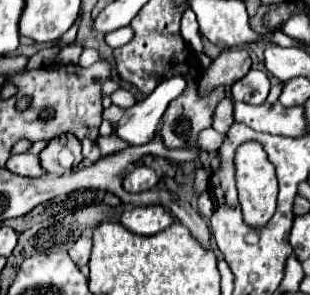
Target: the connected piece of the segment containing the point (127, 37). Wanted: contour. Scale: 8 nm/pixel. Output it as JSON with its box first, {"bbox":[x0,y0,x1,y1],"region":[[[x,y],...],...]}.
{"bbox":[105,27,133,49],"region":[[[123,27],[123,29],[113,31],[111,35],[105,35],[105,43],[107,43],[111,49],[123,47],[123,45],[127,45],[131,39],[133,39],[133,31],[131,31],[131,27]]]}

